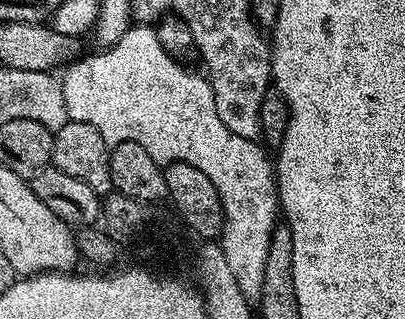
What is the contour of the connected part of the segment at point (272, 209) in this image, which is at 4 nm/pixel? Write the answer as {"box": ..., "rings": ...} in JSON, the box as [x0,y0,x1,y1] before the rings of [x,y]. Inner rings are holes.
{"box":[62,24,280,302],"rings":[[[133,24],[118,43],[99,51],[81,61],[73,60],[63,70],[62,84],[71,120],[98,127],[98,135],[110,147],[123,141],[146,147],[146,155],[161,166],[185,161],[190,167],[198,167],[214,183],[218,199],[222,199],[224,229],[218,244],[238,283],[238,291],[249,302],[259,302],[266,255],[270,255],[270,239],[280,209],[273,158],[264,154],[263,144],[234,135],[218,119],[214,91],[207,76],[187,69],[183,60],[169,55],[166,47],[158,43],[151,24]]]}

